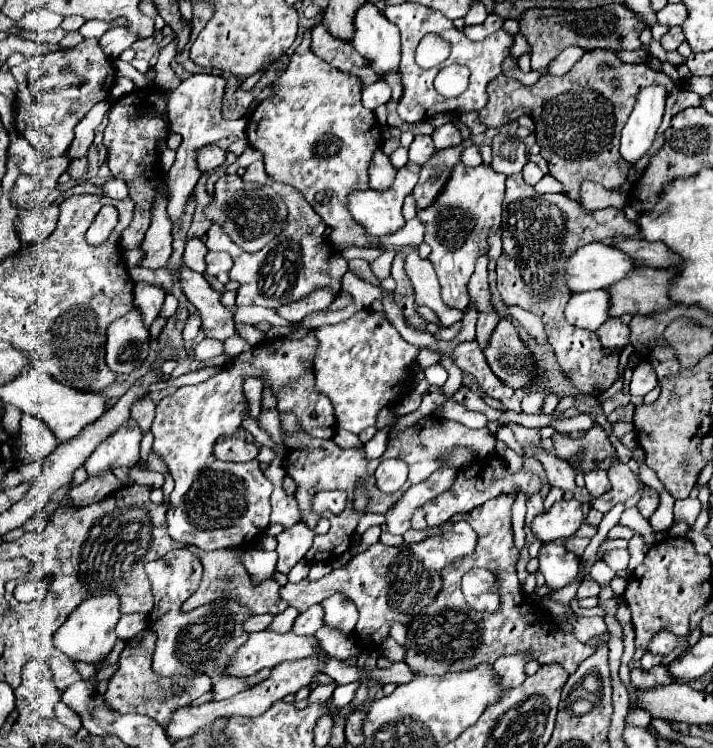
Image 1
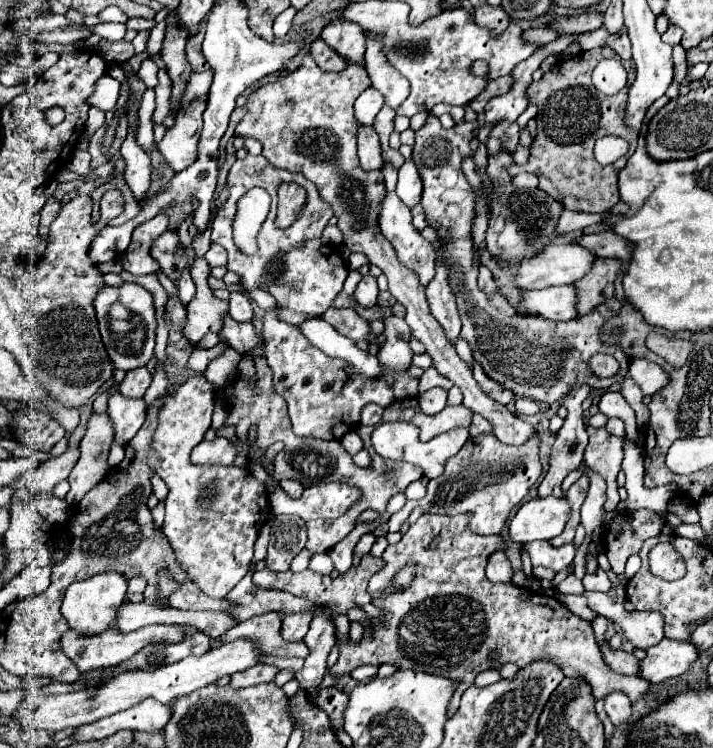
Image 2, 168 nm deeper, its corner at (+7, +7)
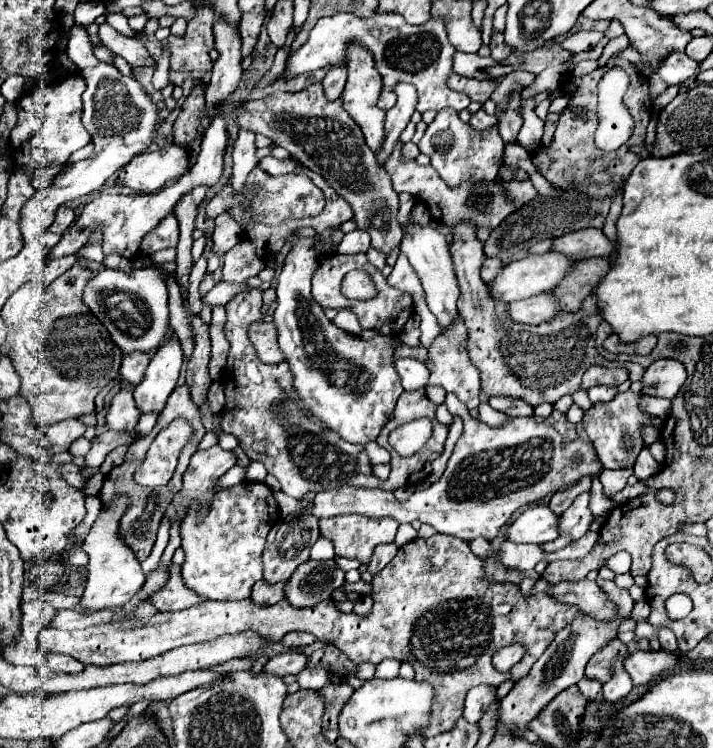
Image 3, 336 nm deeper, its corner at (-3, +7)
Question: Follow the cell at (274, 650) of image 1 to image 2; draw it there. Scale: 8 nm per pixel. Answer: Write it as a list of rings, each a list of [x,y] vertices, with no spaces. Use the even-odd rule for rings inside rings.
[[[235,639],[231,643],[221,645],[219,649],[207,651],[201,657],[187,657],[173,665],[159,665],[155,669],[147,671],[127,671],[117,677],[113,677],[107,685],[99,685],[95,689],[83,689],[77,693],[65,693],[65,695],[37,695],[37,697],[25,697],[19,709],[13,713],[23,729],[45,729],[45,731],[61,731],[69,725],[79,727],[85,723],[93,723],[97,719],[121,713],[147,697],[153,697],[161,703],[169,703],[177,695],[189,695],[205,685],[215,683],[217,679],[225,675],[233,675],[237,671],[245,671],[257,663],[261,663],[263,653],[257,647],[255,641],[249,639]]]

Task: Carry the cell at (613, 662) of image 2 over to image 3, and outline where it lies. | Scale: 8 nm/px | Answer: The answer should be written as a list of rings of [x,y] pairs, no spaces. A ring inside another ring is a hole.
[[[615,639],[611,645],[607,645],[607,649],[601,649],[599,653],[595,653],[595,657],[591,657],[591,661],[587,663],[585,669],[585,677],[587,679],[597,679],[597,681],[607,681],[607,677],[611,677],[611,661],[615,661],[615,657],[619,657],[619,653],[623,653],[623,657],[627,657],[627,647]]]

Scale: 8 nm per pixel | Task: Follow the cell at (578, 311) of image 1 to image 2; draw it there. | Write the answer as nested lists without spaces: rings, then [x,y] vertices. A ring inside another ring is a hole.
[[[573,285],[549,287],[541,291],[527,291],[521,295],[519,309],[523,315],[541,315],[551,321],[569,321],[577,313],[577,289]]]

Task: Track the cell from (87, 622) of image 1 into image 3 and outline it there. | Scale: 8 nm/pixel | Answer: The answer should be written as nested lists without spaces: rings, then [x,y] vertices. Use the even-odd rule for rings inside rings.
[[[115,495],[109,503],[103,503],[97,521],[91,525],[89,535],[85,537],[83,551],[89,555],[87,583],[81,599],[81,607],[85,611],[115,609],[119,605],[125,605],[131,599],[131,595],[135,595],[145,583],[145,573],[141,569],[141,563],[137,561],[133,549],[127,547],[119,537],[119,521],[125,515],[127,507],[129,507],[127,495]]]

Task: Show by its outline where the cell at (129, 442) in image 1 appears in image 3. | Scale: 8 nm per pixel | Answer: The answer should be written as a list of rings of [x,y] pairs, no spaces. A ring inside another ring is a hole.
[[[171,335],[157,347],[143,381],[135,387],[135,403],[139,405],[141,413],[161,411],[165,407],[167,397],[177,385],[181,365],[183,351],[177,337]]]

